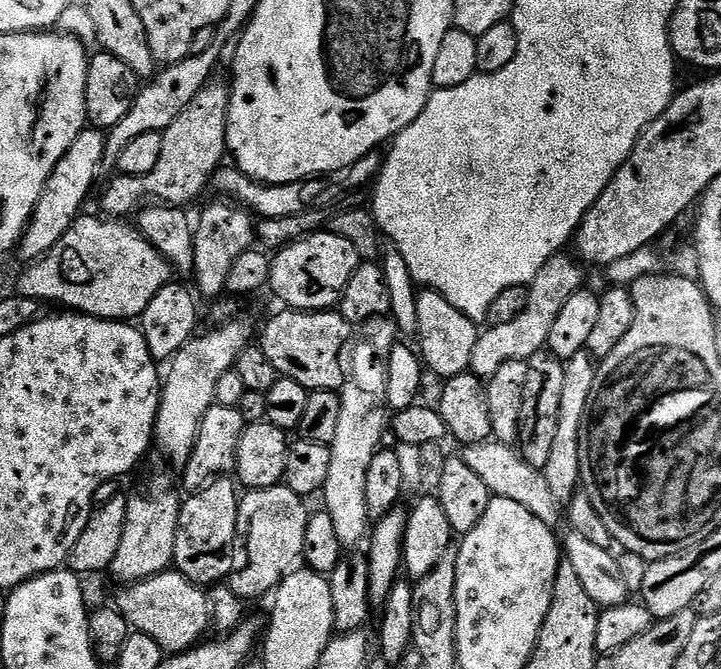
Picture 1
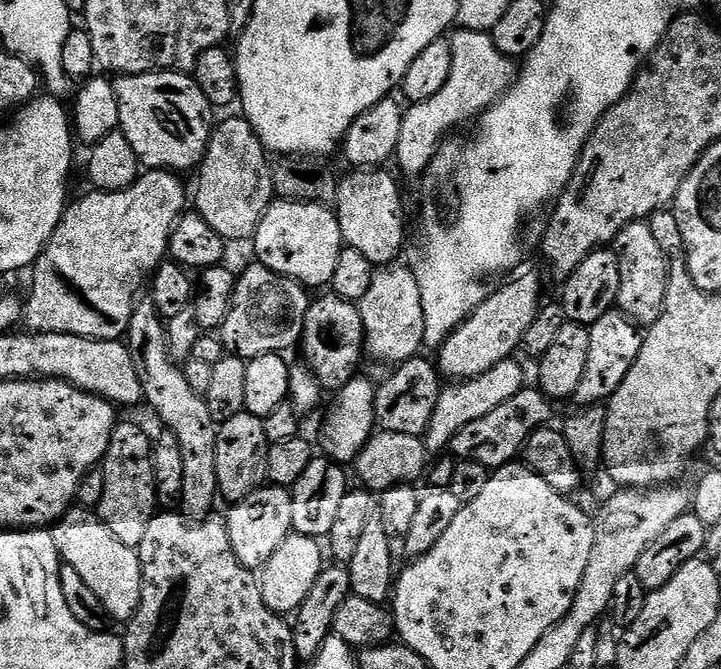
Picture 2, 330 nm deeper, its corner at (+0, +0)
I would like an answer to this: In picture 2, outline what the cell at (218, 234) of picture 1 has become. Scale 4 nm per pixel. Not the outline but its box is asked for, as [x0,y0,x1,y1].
[194,114,276,242]

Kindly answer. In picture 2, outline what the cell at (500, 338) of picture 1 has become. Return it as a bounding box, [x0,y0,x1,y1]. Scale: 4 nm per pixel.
[422,358,525,453]

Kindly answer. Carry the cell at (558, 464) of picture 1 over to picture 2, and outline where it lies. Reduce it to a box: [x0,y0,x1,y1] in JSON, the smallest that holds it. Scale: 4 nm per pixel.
[574,310,644,406]

